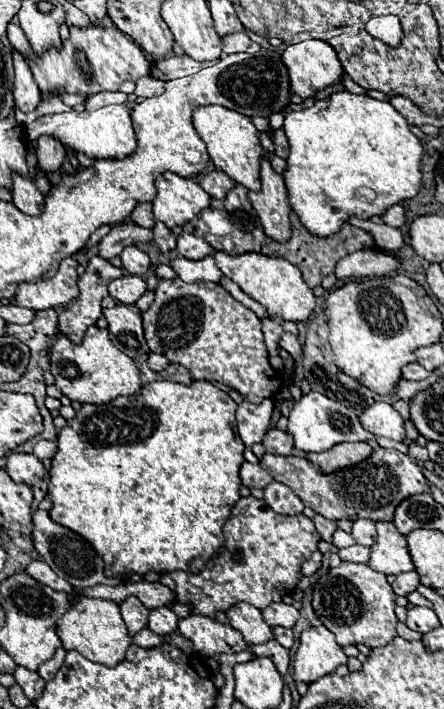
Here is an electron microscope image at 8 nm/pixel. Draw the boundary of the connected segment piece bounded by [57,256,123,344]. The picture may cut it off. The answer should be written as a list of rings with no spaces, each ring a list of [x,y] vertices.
[[[93,256],[85,274],[79,278],[79,296],[59,312],[59,332],[73,344],[81,344],[85,330],[101,316],[101,300],[107,296],[109,282],[121,276],[121,268],[115,268],[101,256]]]

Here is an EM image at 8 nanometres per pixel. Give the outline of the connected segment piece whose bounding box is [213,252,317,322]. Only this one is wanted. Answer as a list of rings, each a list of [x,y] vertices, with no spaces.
[[[215,252],[213,258],[225,276],[229,276],[245,294],[249,294],[261,306],[265,306],[269,318],[305,322],[315,310],[317,298],[313,296],[313,290],[305,284],[305,280],[301,278],[301,272],[289,260],[269,258],[269,256],[255,254],[255,252],[239,254],[239,256]]]

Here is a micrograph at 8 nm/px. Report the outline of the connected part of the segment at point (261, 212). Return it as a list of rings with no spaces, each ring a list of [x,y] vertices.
[[[269,160],[261,164],[261,190],[247,194],[253,210],[257,212],[265,234],[275,242],[287,242],[291,236],[289,202],[283,176],[273,172]]]

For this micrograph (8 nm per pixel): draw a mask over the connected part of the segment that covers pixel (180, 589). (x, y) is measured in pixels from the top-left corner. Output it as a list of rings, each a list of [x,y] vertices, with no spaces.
[[[247,496],[241,498],[231,510],[231,522],[241,524],[241,538],[235,540],[231,530],[225,536],[225,544],[205,564],[199,574],[167,572],[161,576],[161,584],[175,592],[177,604],[189,604],[193,614],[215,618],[217,612],[227,612],[237,602],[253,604],[263,610],[273,602],[281,602],[285,594],[291,594],[301,580],[301,564],[317,550],[321,536],[313,526],[313,520],[305,514],[281,516],[273,512],[265,500]]]

